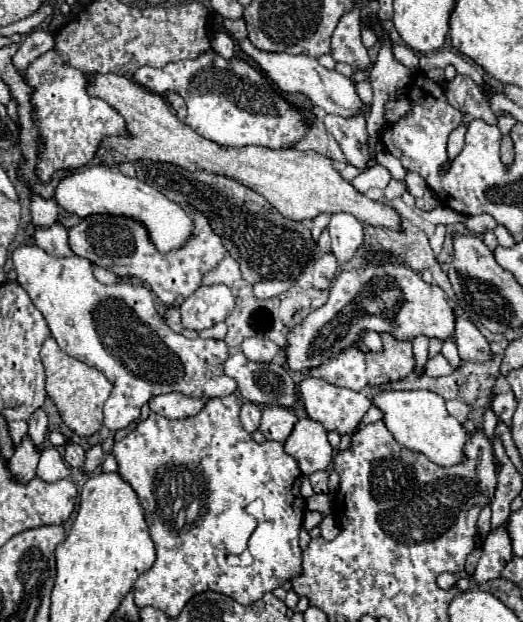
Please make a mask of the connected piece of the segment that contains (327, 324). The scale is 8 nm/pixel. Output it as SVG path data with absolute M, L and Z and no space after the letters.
M396 260L380 262L380 264L366 264L362 270L342 270L330 288L328 302L316 312L312 312L294 330L290 330L288 346L286 346L286 360L292 370L310 370L314 366L320 366L324 360L338 356L350 344L360 342L364 330L374 330L378 334L390 332L390 336L394 336L396 340L406 340L406 342L414 340L416 336L448 340L448 338L454 338L454 324L456 324L454 304L446 298L442 288L438 288L436 284L424 282L418 272L414 272L412 268Z

